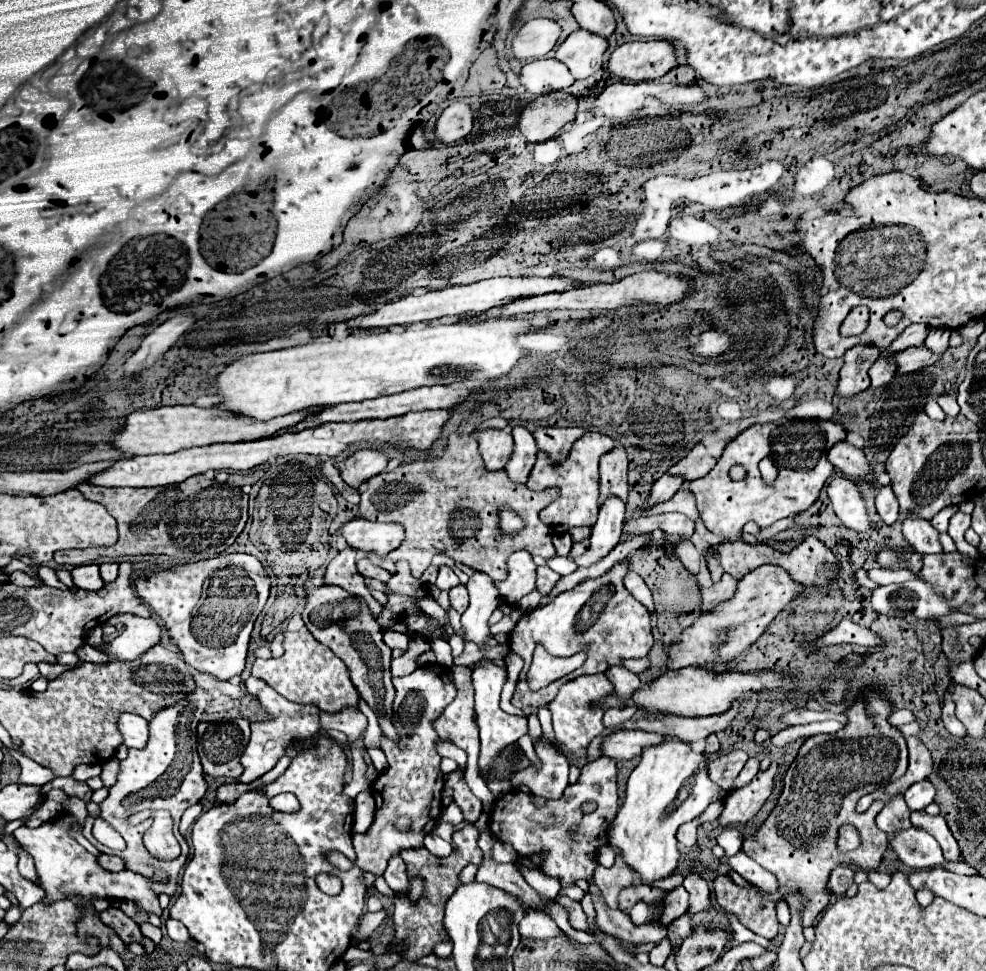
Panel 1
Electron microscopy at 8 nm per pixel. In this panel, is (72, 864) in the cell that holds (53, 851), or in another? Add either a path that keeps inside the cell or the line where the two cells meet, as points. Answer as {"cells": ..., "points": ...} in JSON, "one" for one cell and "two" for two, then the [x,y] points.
{"cells":"one","points":[[66,862]]}

